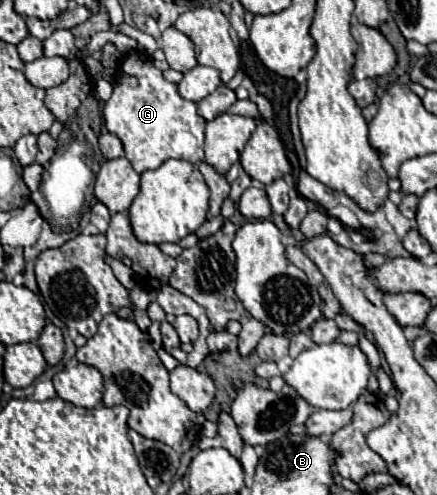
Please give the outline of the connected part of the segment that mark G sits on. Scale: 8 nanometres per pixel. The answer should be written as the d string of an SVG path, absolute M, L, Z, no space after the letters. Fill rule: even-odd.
M131 53L117 67L113 81L113 95L103 107L103 121L109 133L117 135L123 143L125 157L133 165L137 173L157 169L167 159L183 159L189 163L197 163L203 159L203 129L205 119L197 115L197 107L193 101L185 101L177 93L177 85L163 79L161 71L151 63L151 59L143 53Z

